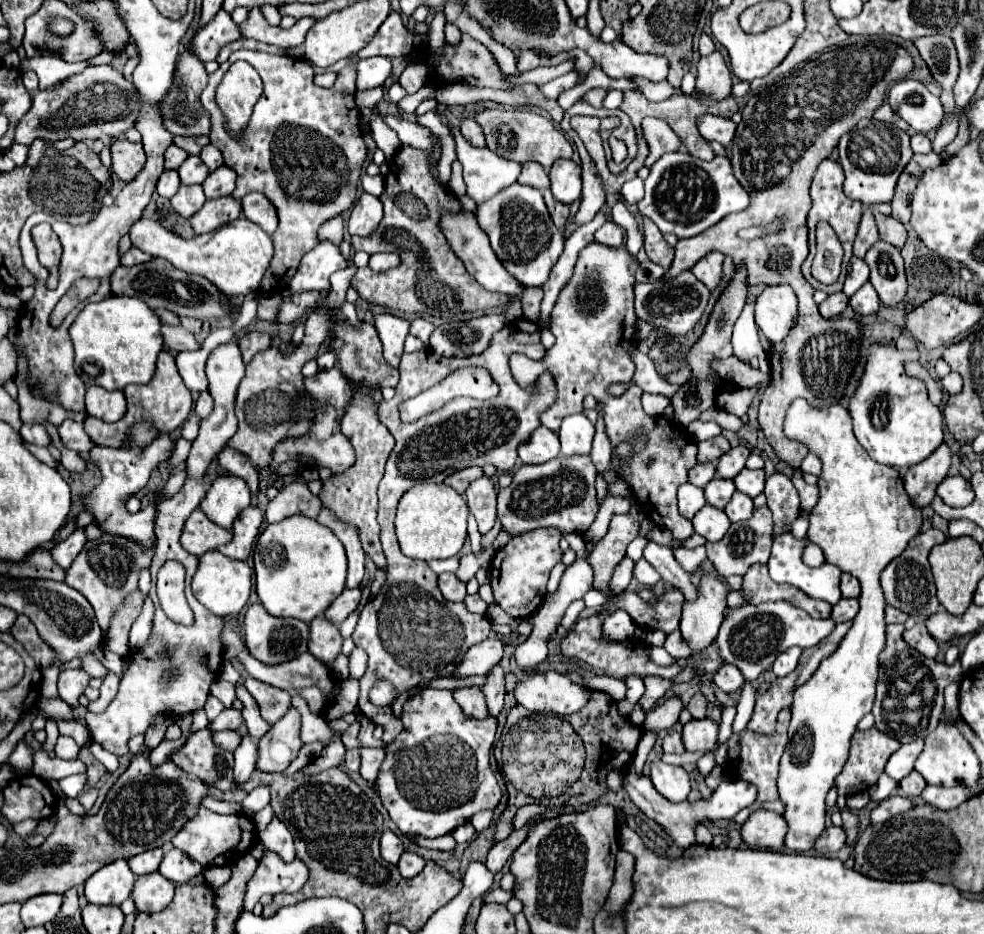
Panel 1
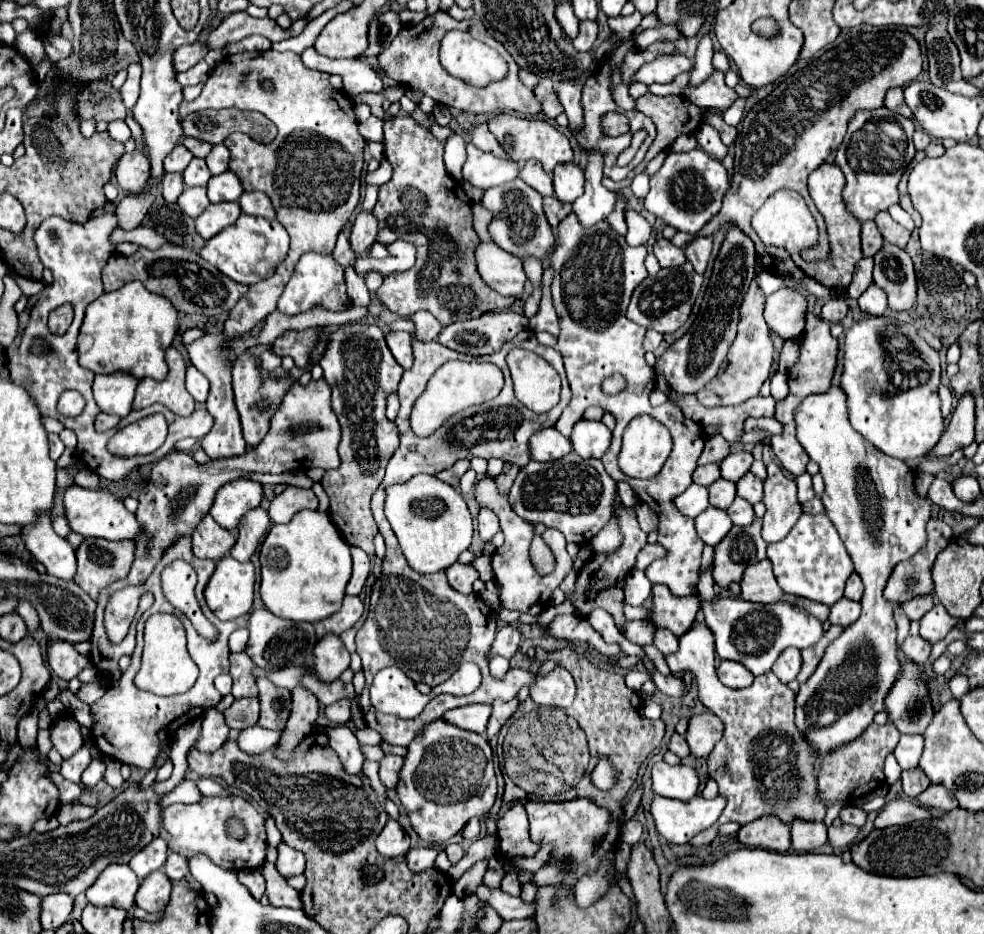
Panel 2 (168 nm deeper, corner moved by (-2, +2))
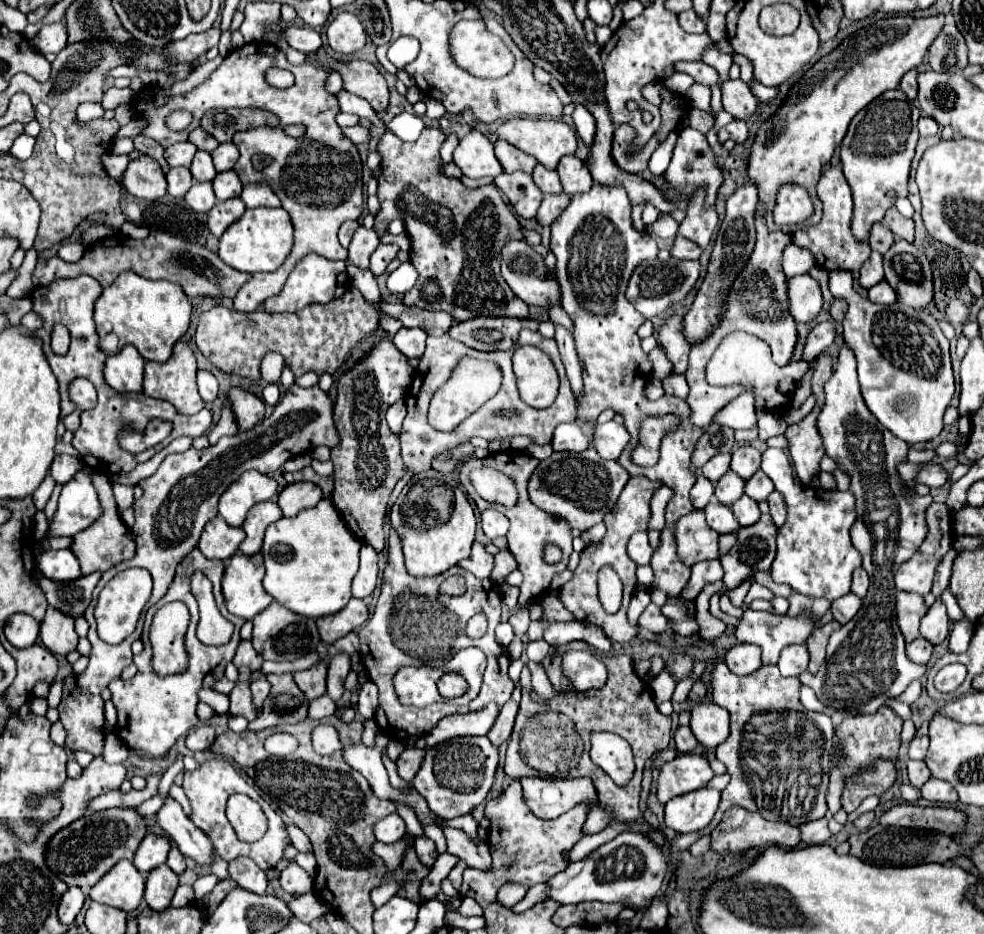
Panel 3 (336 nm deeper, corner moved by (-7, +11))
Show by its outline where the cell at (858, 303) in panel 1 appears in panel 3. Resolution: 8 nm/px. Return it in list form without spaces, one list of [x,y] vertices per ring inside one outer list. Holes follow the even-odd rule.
[[[881,281],[881,283],[877,283],[875,287],[871,287],[869,289],[869,299],[873,301],[873,303],[881,303],[881,305],[891,305],[891,303],[895,303],[895,291],[891,289],[891,285],[887,283],[887,281]]]

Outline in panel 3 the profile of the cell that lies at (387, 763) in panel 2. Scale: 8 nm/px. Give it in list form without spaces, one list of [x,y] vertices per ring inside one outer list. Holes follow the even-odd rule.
[[[407,747],[401,753],[401,757],[397,761],[397,771],[407,783],[411,783],[415,779],[417,771],[419,771],[419,767],[423,763],[423,757],[425,757],[425,751],[419,749],[419,747]]]

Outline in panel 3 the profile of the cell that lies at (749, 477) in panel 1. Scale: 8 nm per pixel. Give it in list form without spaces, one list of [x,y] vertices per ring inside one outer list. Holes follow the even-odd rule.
[[[757,471],[747,483],[745,483],[745,493],[755,499],[755,501],[765,501],[771,493],[773,493],[773,481],[763,473],[763,471]]]

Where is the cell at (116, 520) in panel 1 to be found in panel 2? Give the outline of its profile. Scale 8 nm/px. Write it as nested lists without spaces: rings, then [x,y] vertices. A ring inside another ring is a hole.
[[[72,486],[64,494],[64,510],[70,522],[70,528],[82,536],[106,538],[106,540],[138,540],[144,534],[144,526],[136,520],[134,513],[128,512],[122,502],[122,492],[102,490],[88,490]]]

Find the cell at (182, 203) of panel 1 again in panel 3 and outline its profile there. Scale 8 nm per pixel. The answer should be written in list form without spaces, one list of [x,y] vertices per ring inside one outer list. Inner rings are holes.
[[[195,183],[185,195],[185,201],[195,213],[207,213],[217,203],[217,197],[213,193],[211,183]]]

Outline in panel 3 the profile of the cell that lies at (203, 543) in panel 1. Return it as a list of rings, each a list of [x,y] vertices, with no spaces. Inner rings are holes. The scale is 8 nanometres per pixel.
[[[217,515],[213,521],[207,523],[197,547],[207,559],[225,561],[235,555],[243,539],[245,539],[245,531],[241,527],[227,527],[225,519]]]

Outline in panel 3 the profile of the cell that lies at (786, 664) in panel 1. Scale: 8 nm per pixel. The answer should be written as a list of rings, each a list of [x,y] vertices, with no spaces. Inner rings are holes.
[[[793,645],[781,651],[777,665],[783,677],[797,677],[799,673],[807,671],[807,663],[809,663],[807,645]]]

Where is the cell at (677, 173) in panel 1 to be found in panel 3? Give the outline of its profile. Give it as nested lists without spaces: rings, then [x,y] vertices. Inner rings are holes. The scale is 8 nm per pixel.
[[[683,127],[679,131],[679,139],[677,139],[677,145],[673,151],[671,165],[665,171],[665,179],[669,181],[675,195],[679,195],[679,197],[689,199],[697,189],[705,187],[707,189],[707,203],[715,203],[717,189],[723,183],[723,175],[721,175],[721,169],[717,167],[717,161],[715,161],[715,155],[707,143],[707,137],[701,131],[691,129],[691,127]]]

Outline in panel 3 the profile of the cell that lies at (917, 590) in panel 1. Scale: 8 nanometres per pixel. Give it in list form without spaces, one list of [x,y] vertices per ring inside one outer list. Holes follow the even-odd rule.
[[[931,503],[929,509],[925,511],[925,521],[927,521],[927,537],[925,543],[919,547],[919,551],[905,563],[901,563],[901,567],[895,573],[895,587],[899,591],[911,591],[911,593],[921,593],[927,595],[931,593],[931,585],[933,585],[933,573],[937,563],[943,559],[943,555],[951,549],[951,537],[953,537],[953,527],[951,527],[951,513],[945,507],[945,503]]]

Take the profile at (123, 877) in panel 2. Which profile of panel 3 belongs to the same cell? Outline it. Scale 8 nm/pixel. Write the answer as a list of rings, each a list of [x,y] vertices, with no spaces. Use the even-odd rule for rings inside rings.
[[[121,861],[105,879],[101,879],[97,885],[91,887],[89,897],[97,903],[123,909],[123,911],[135,911],[143,899],[145,891],[145,875],[139,873],[131,861]]]

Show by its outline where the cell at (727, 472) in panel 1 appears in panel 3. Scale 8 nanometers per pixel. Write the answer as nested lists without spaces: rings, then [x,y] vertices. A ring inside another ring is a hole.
[[[741,445],[733,451],[731,455],[731,469],[743,477],[749,479],[753,477],[761,467],[761,453],[757,449],[753,449],[751,445]]]

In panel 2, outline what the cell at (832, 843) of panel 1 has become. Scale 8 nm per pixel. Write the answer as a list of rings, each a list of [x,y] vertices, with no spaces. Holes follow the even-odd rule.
[[[842,824],[842,826],[830,826],[828,828],[828,842],[834,846],[834,848],[844,848],[848,844],[852,844],[852,840],[856,838],[858,834],[858,828],[852,828],[848,824]]]

